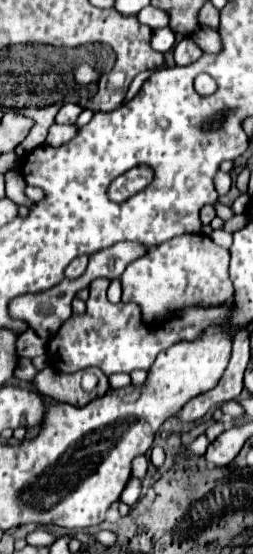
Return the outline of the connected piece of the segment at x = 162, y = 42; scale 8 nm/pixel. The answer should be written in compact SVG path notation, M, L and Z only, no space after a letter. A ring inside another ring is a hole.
M168 26L161 28L161 30L153 30L153 36L151 36L151 48L153 50L165 54L167 50L173 48L175 43L175 33Z

